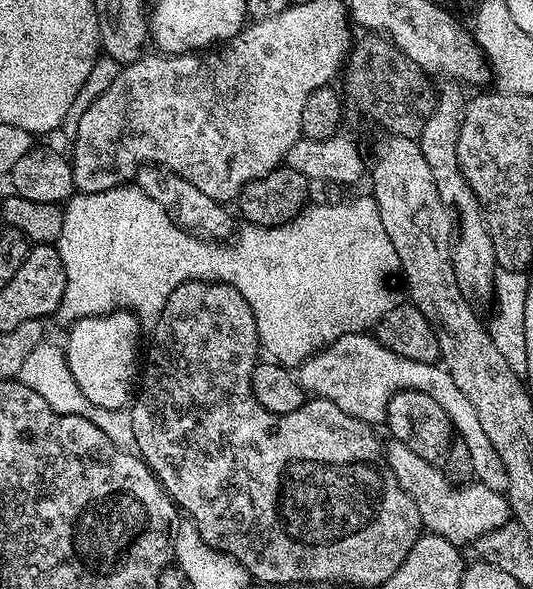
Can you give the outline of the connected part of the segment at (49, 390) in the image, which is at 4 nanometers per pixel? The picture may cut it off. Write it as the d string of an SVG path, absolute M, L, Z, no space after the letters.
M50 341L39 343L37 349L33 349L33 353L29 353L29 358L21 364L21 373L17 376L19 382L29 385L29 389L33 389L33 393L45 397L45 401L49 401L49 405L57 413L62 415L86 415L87 418L95 422L97 429L101 429L105 433L105 437L109 437L121 448L130 448L135 441L130 414L123 409L105 411L89 406L87 399L77 385L77 381L73 381L71 371L66 367L55 370L55 363L58 358L59 360L62 358L62 355L63 351L60 344L58 347L57 344L50 343Z

